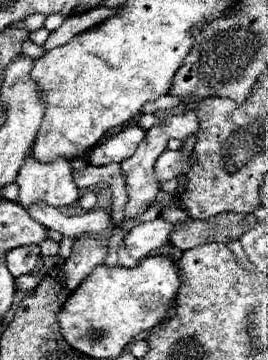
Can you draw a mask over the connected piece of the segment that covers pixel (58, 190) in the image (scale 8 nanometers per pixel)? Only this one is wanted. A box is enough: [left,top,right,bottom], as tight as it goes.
[17,154,79,208]

